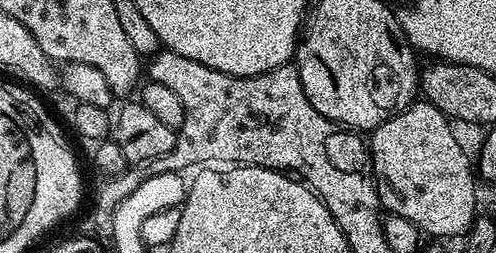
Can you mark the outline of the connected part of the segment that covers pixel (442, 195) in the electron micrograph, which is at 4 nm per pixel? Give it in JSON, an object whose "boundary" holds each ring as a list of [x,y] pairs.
{"boundary":[[[415,101],[374,128],[368,139],[370,162],[374,165],[374,181],[378,185],[381,206],[389,214],[404,217],[404,221],[412,221],[412,225],[416,225],[427,236],[465,236],[473,228],[474,220],[479,214],[478,191],[474,188],[476,167],[465,159],[461,138],[456,134],[455,128],[453,131],[450,126],[451,120],[443,111],[436,109],[436,105]]]}

